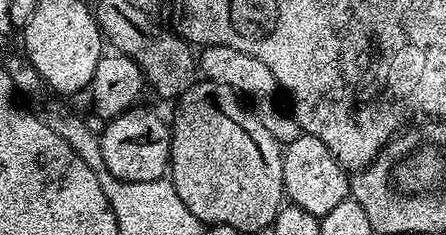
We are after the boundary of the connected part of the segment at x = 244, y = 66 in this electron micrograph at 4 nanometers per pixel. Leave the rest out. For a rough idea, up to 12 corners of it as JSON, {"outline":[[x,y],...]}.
{"outline":[[205,45],[198,69],[247,99],[281,146],[302,130],[280,110],[266,63],[234,47]]}

